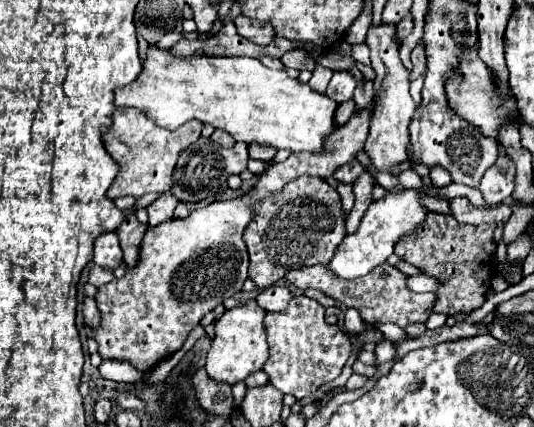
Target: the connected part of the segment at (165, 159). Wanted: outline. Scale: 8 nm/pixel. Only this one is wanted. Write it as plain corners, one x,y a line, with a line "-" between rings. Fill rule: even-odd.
117,110
113,114
111,128
103,130
103,146
111,154
111,158
117,162
119,172
107,190
107,196
111,200
119,196
133,196
141,198
149,192
167,192
173,186
173,170
179,158
179,152
197,142
201,136
201,122
187,122
175,132
159,128
153,120
145,118
139,110

